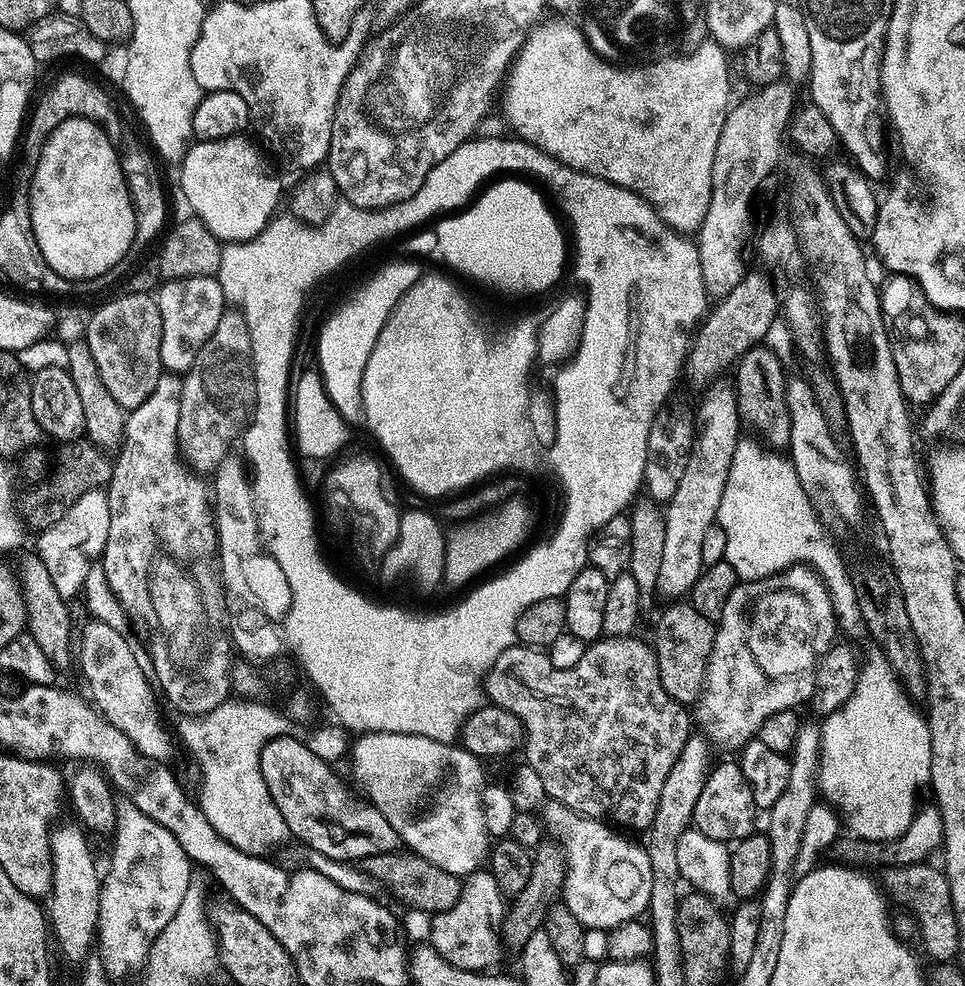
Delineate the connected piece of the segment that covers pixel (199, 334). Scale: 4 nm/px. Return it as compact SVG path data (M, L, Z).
M214 276L186 277L165 281L157 293L163 320L163 340L161 342L161 360L163 367L174 374L188 371L197 357L198 350L209 340L218 321L226 311L224 291Z

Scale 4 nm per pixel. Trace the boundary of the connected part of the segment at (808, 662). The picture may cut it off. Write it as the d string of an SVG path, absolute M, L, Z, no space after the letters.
M796 564L785 572L737 583L730 598L726 598L726 606L722 606L703 691L694 705L694 724L700 727L699 735L713 749L725 748L728 751L725 753L732 754L757 739L757 732L770 715L799 709L799 704L807 705L816 683L816 663L834 644L836 631L838 625L828 586L805 565Z

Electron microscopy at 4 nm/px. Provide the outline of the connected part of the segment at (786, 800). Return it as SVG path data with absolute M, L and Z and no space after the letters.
M806 722L800 726L794 746L790 751L791 770L790 778L787 779L786 790L782 792L781 797L768 812L770 820L766 835L770 842L771 873L759 897L762 919L754 948L755 952L774 952L774 948L778 948L782 942L782 926L785 925L786 906L789 905L792 885L791 868L793 864L797 863L802 829L808 811L816 803L818 794L817 772L820 758L820 732L821 727L817 723L814 725Z

